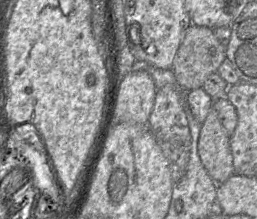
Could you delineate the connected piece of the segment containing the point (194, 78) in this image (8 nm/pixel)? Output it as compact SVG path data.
M191 23L183 35L173 61L172 70L182 90L191 91L202 88L207 77L217 72L217 69L225 59L226 48L218 41L214 35L213 29L204 26L196 26Z

